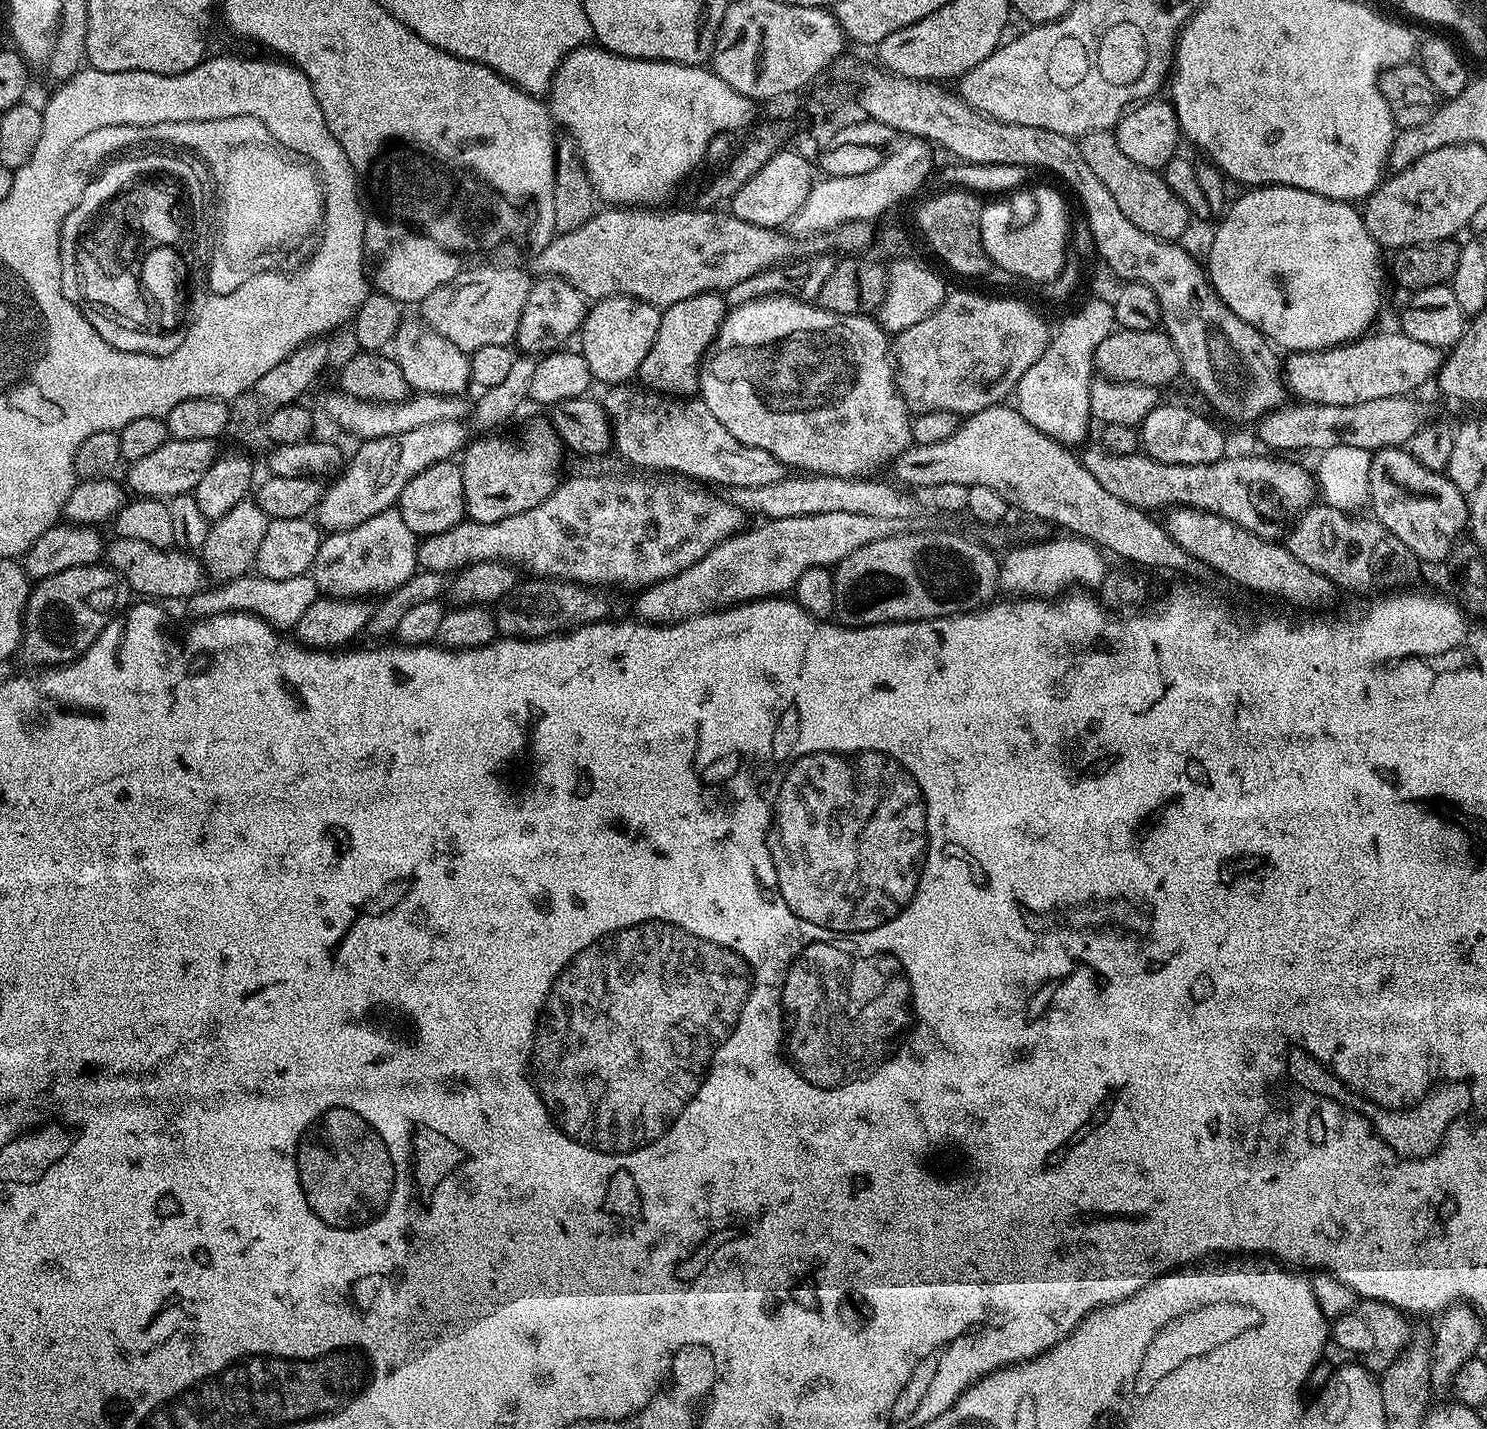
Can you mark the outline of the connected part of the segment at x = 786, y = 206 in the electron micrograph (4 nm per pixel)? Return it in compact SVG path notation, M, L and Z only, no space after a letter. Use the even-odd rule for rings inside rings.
M781 150L766 162L736 193L730 197L731 215L738 217L742 222L753 224L759 228L781 229L787 225L797 210L806 202L806 194L810 194L814 183L813 161L810 161L793 150Z

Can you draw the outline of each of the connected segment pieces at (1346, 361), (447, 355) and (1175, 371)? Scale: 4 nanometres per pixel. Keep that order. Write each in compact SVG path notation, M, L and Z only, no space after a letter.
M1393 330L1393 332L1382 332L1378 336L1364 336L1355 342L1346 344L1338 344L1334 348L1323 348L1320 352L1294 352L1291 353L1283 361L1282 364L1282 379L1286 385L1287 391L1292 392L1297 401L1307 402L1309 404L1325 404L1326 406L1354 406L1354 402L1371 402L1374 398L1390 398L1391 396L1406 396L1415 393L1415 388L1420 388L1424 383L1431 381L1436 373L1440 371L1442 363L1441 349L1434 346L1426 346L1426 342L1414 342L1414 338L1410 338L1404 332Z
M419 318L401 319L396 337L392 339L390 352L402 370L402 378L406 378L409 389L417 393L460 396L472 384L469 353L458 350L454 342L446 342L442 334L438 334Z
M1114 330L1096 348L1094 368L1103 379L1160 388L1181 375L1180 351L1163 330Z

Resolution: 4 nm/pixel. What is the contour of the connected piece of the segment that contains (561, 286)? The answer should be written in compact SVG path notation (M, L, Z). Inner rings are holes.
M541 276L530 290L530 298L526 298L526 306L522 310L522 318L518 322L518 330L514 341L521 353L547 354L559 349L568 339L575 337L580 331L586 315L586 298L570 282L557 276Z

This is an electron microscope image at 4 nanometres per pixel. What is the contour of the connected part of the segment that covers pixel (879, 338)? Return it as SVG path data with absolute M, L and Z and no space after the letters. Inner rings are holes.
M764 296L754 302L746 302L742 306L731 309L725 315L716 335L714 346L704 353L700 362L699 399L704 405L746 446L758 446L774 458L778 458L789 469L799 470L804 474L819 474L821 476L851 476L853 478L868 478L875 468L891 465L896 457L901 456L907 448L913 447L910 409L904 402L894 375L894 361L890 355L890 336L880 327L871 315L851 316L850 314L834 314L821 308L819 303L798 300L794 296Z

